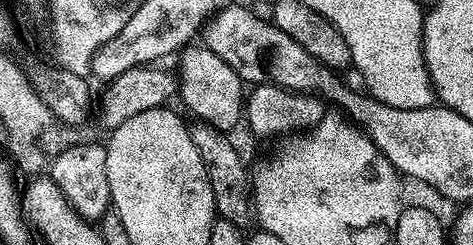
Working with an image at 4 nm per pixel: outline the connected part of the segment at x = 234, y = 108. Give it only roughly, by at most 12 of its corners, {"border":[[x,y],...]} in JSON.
{"border":[[202,45],[178,52],[177,95],[200,123],[231,133],[243,78]]}

